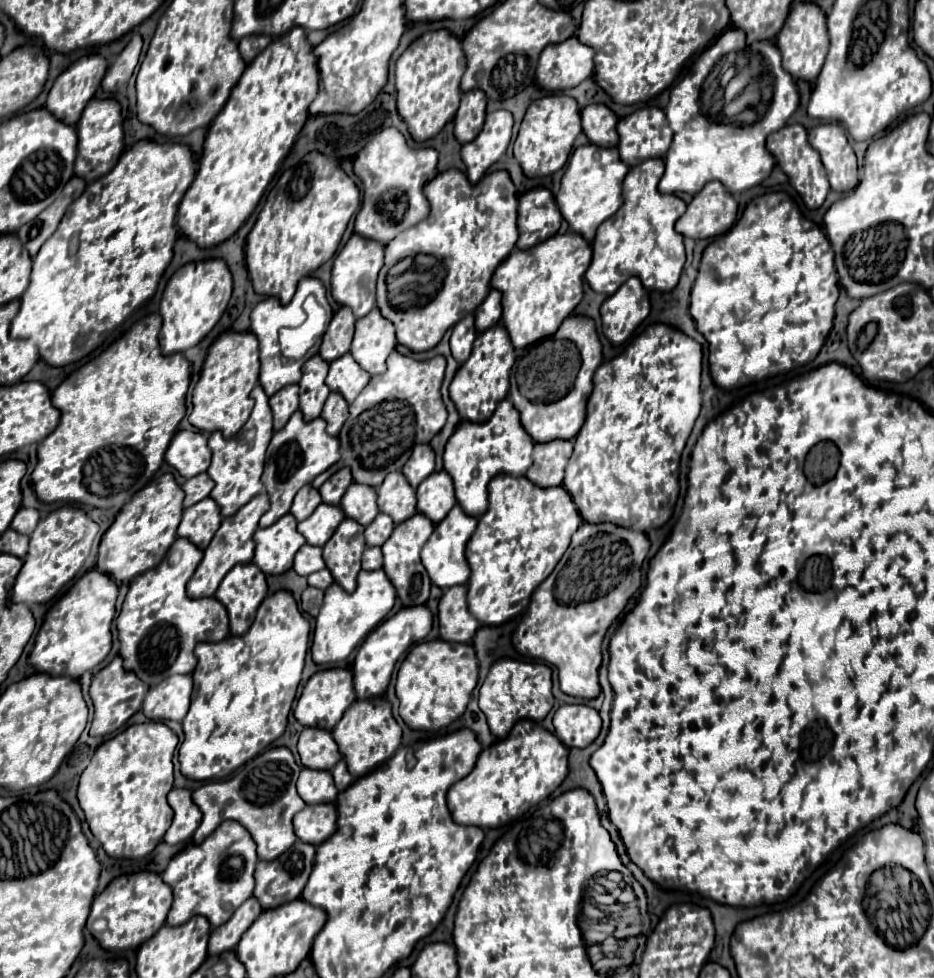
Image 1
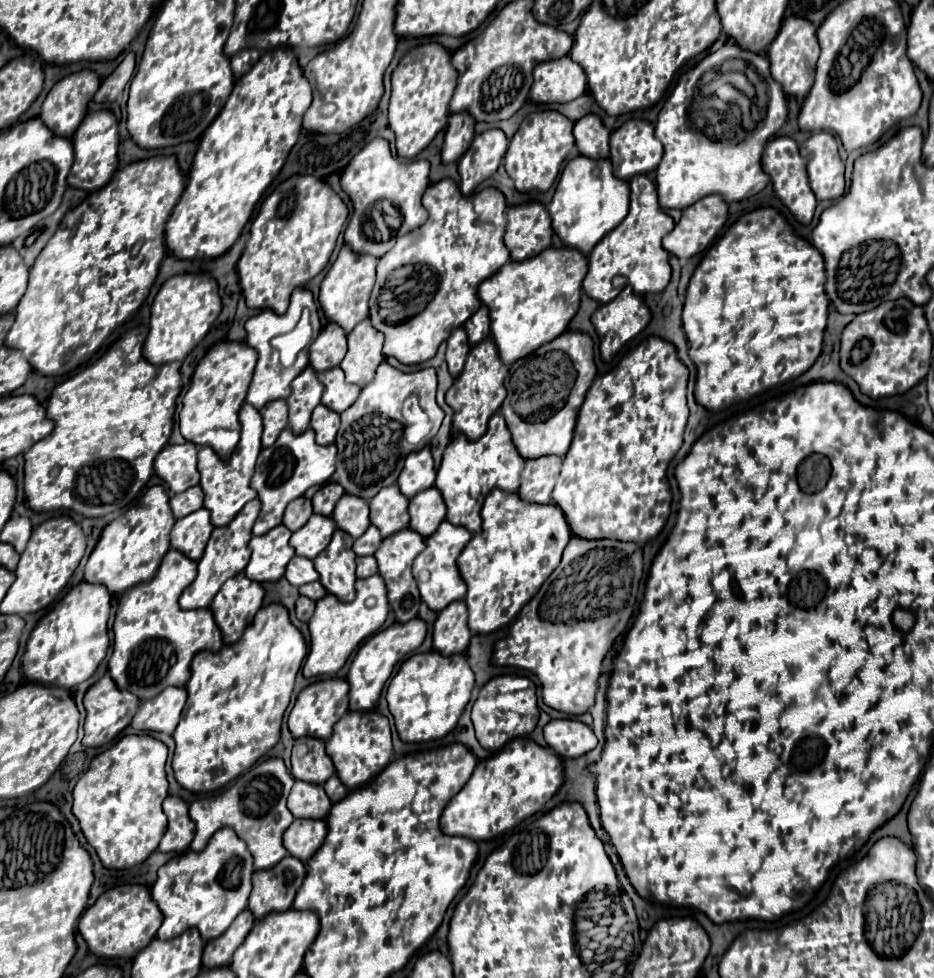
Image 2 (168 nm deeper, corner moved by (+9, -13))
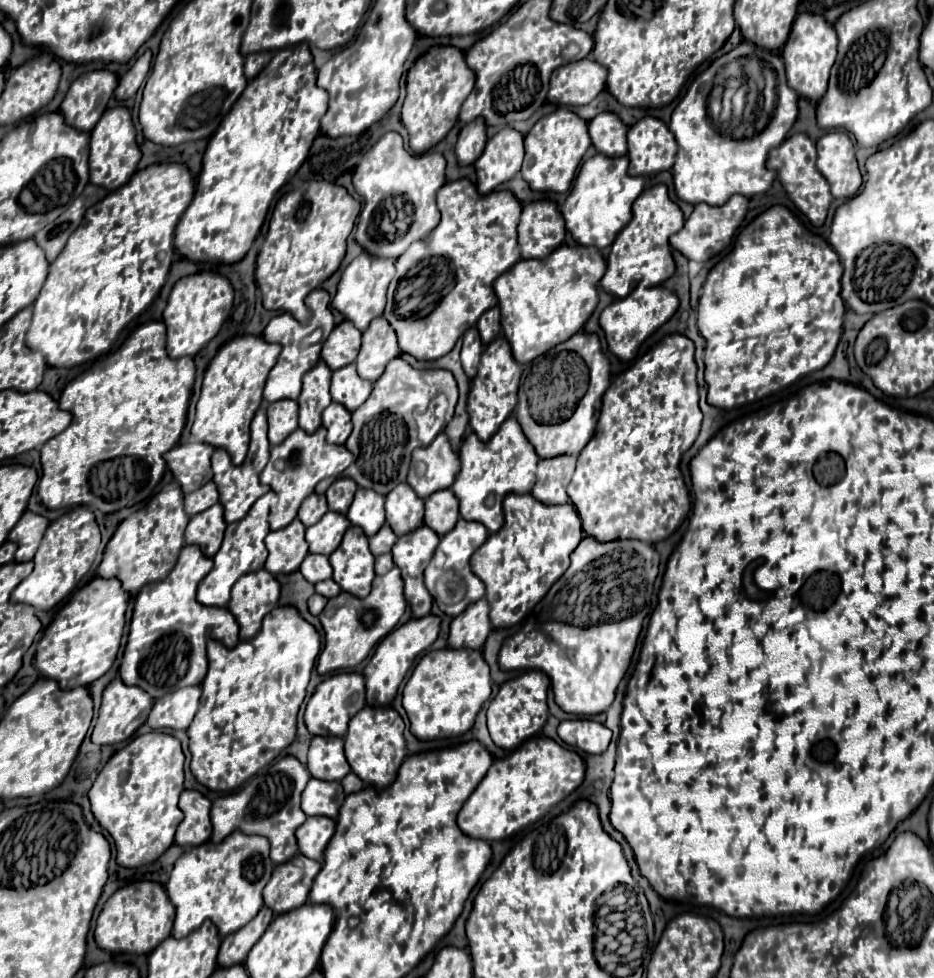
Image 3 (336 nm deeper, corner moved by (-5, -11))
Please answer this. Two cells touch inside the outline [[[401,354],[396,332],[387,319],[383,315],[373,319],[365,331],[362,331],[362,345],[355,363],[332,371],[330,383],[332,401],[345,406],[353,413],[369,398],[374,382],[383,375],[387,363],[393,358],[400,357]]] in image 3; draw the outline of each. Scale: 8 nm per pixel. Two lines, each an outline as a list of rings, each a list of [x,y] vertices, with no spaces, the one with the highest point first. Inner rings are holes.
[[[381,315],[362,331],[362,345],[355,359],[356,372],[360,378],[374,383],[383,375],[387,363],[401,354],[395,330]]]
[[[356,363],[343,366],[332,371],[330,393],[332,401],[337,402],[347,410],[357,410],[366,402],[373,390],[374,383],[364,380],[356,372]]]

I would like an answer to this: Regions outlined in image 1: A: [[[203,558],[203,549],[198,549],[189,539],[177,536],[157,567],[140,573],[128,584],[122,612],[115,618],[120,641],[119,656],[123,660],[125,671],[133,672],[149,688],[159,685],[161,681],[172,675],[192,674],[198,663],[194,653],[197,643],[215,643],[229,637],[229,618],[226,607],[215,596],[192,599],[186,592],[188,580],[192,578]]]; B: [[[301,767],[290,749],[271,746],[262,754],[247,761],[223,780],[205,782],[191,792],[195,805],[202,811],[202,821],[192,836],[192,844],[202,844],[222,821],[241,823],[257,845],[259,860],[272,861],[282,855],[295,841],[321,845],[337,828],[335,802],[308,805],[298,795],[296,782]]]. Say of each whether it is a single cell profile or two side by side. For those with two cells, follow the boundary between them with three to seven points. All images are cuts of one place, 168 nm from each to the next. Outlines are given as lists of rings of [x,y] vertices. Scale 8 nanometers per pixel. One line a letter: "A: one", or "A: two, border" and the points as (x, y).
A: one
B: two, border (307, 804), (292, 818), (293, 832), (297, 839)

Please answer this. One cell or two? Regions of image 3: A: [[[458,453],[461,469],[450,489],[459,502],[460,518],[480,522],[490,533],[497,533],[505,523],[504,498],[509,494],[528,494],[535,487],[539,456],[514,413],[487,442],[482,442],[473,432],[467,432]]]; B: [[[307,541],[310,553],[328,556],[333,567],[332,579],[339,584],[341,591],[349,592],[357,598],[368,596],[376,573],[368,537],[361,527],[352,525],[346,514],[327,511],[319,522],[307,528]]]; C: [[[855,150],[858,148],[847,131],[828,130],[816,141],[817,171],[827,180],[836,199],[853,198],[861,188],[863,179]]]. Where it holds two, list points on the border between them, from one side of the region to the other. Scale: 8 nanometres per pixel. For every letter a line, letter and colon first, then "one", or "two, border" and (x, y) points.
A: one
B: two, border (352, 525), (345, 531), (340, 544), (329, 556)
C: one

